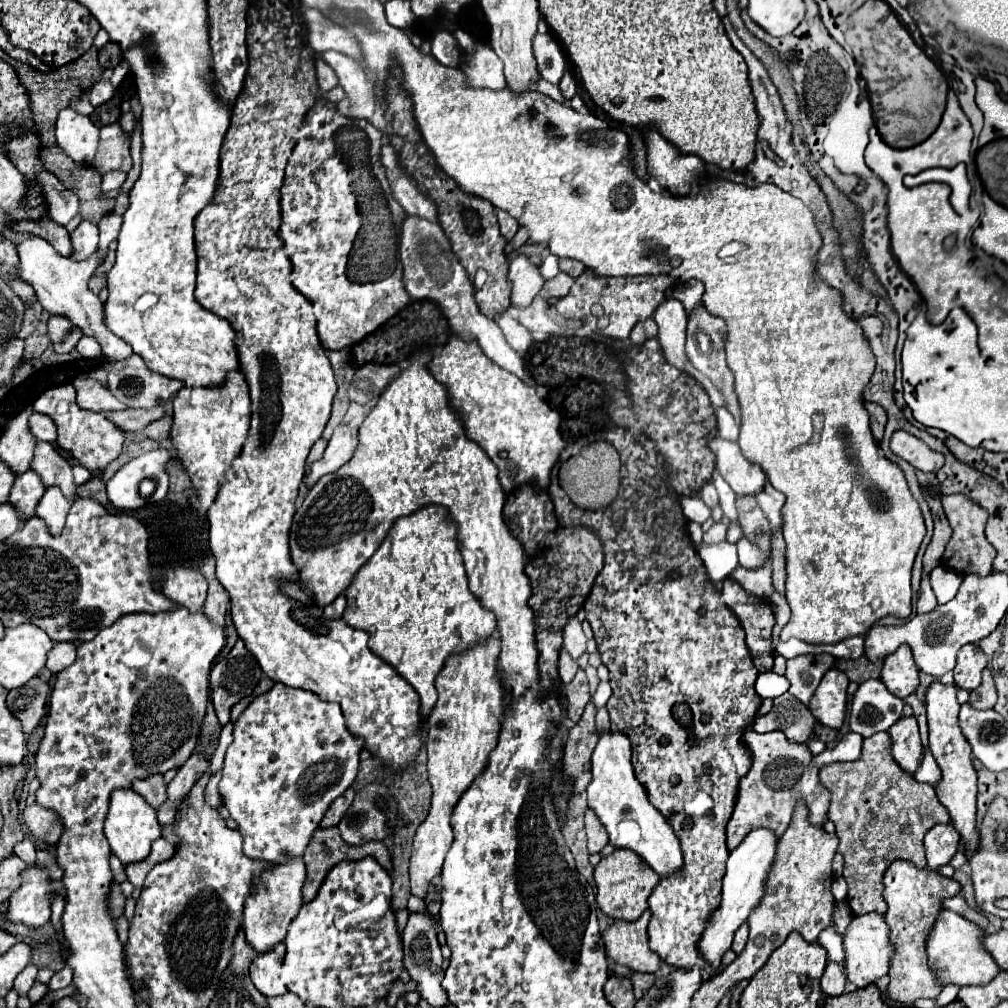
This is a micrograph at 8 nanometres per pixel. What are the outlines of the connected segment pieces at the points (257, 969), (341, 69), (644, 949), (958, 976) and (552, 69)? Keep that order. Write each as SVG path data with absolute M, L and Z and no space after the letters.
M277 944L275 948L257 954L251 964L251 980L255 988L265 996L281 996L287 992L285 984L279 978L279 968L285 958L285 944Z
M327 50L323 52L323 60L335 70L339 78L339 86L345 90L347 100L351 104L349 114L351 118L371 120L377 100L375 100L375 82L367 76L363 66L353 58Z
M645 910L635 922L613 922L601 932L605 942L607 958L615 964L629 966L635 972L657 972L661 966L661 958L651 952L647 942L647 924L651 912Z
M941 910L931 932L927 934L927 956L929 956L929 968L933 970L935 978L941 982L941 986L949 986L949 984L955 984L955 986L971 986L971 984L985 984L985 982L991 982L995 978L995 974L999 972L997 964L993 962L991 954L983 950L983 940L985 932L975 926L973 922L961 918L959 914L955 912L949 912L949 910Z
M551 32L545 34L535 34L533 38L533 52L537 58L537 68L543 76L543 80L557 84L565 72L565 52L555 40Z

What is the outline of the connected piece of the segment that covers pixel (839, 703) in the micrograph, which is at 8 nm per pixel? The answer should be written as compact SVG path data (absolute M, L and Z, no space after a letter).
M831 668L823 676L809 704L809 710L819 724L833 730L841 728L847 704L847 684L849 684L847 676L837 668Z

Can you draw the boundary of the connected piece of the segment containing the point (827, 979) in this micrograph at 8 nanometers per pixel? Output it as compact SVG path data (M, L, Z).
M829 962L825 968L825 974L821 978L821 990L823 990L825 998L841 996L845 992L845 984L847 984L847 978L845 978L843 966Z

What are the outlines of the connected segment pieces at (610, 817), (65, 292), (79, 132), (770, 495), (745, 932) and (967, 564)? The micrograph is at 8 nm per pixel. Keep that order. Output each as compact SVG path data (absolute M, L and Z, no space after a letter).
M617 732L601 734L591 762L593 780L587 786L589 808L595 810L597 818L609 832L609 842L615 848L632 850L639 854L661 878L681 870L683 854L677 836L669 822L661 816L661 812L649 802L643 784L633 774L629 738Z
M29 236L27 240L23 240L17 246L17 252L19 252L19 260L21 260L21 264L19 264L21 278L35 288L37 300L43 304L43 308L49 314L69 318L69 322L73 322L77 328L81 328L85 336L93 336L99 342L103 354L113 362L125 360L125 358L129 358L133 354L131 346L127 342L123 342L121 338L117 338L105 326L105 320L103 320L103 316L105 316L103 308L105 306L99 300L99 296L95 296L89 290L87 282L79 280L79 262L73 262L71 258L59 256L53 250L53 246L49 246L49 242L45 242L43 238L37 238L37 236Z
M63 108L55 122L57 144L79 164L91 164L99 144L99 128L89 116L79 114L73 108Z
M765 480L763 492L755 494L755 498L757 498L761 510L765 512L767 520L771 522L771 528L773 528L773 530L781 528L781 524L783 524L783 522L781 522L781 508L783 508L785 496L783 496L779 490L775 490L769 480Z
M743 924L743 926L737 930L737 934L735 934L735 940L733 940L733 946L731 946L735 954L741 954L741 950L745 950L747 936L749 936L749 926L747 926L747 924Z
M953 494L953 496L943 496L943 510L947 514L947 520L953 528L953 536L945 548L941 564L957 574L977 574L977 576L987 576L993 570L993 560L995 560L995 550L989 546L989 540L985 538L985 522L987 522L987 512L971 502L963 494Z

